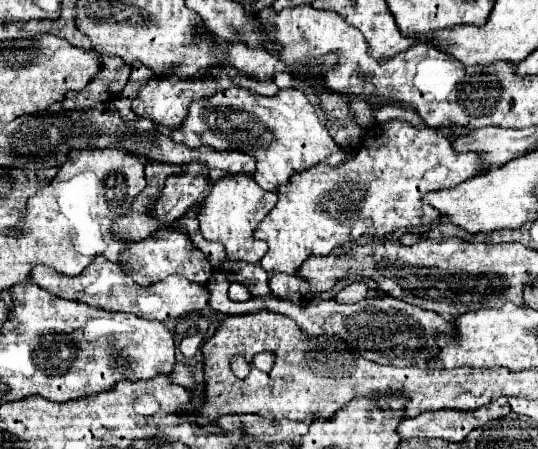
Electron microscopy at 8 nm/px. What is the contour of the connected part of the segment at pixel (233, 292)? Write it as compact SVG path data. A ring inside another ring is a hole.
M230 283L228 297L230 297L232 301L246 301L246 299L250 299L252 295L248 293L248 289L246 289L242 283Z

